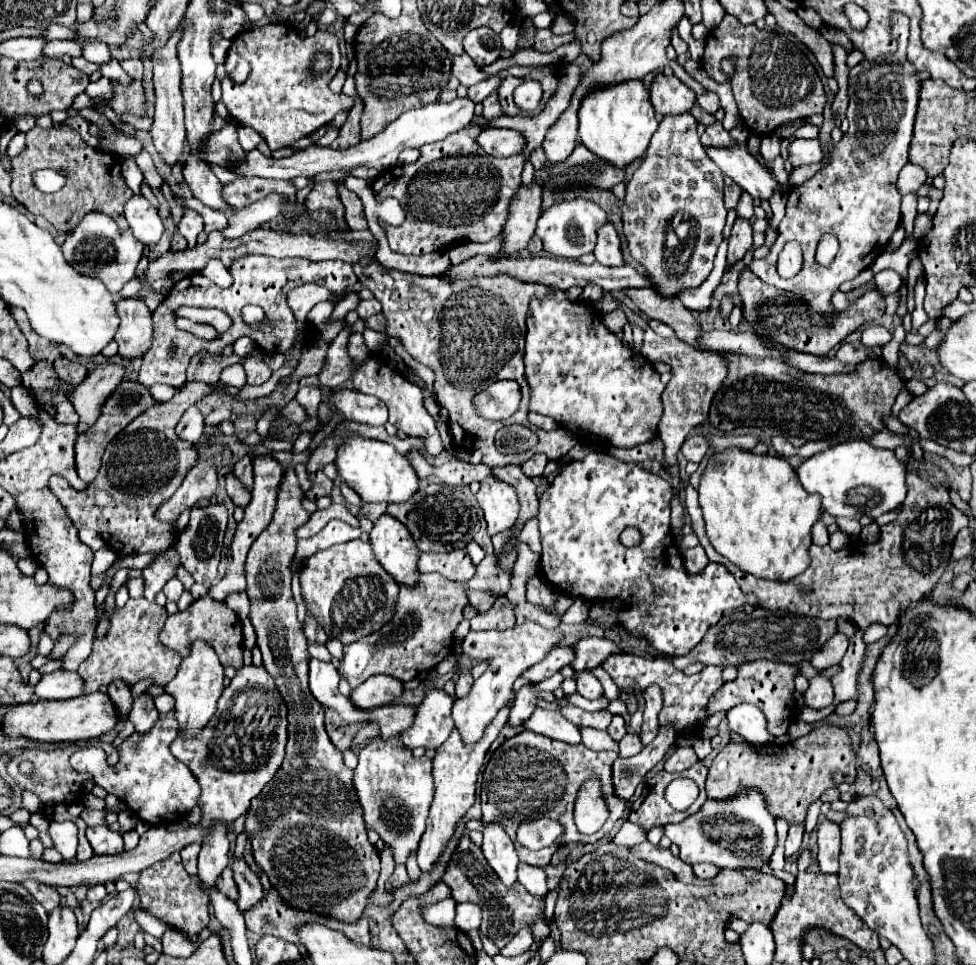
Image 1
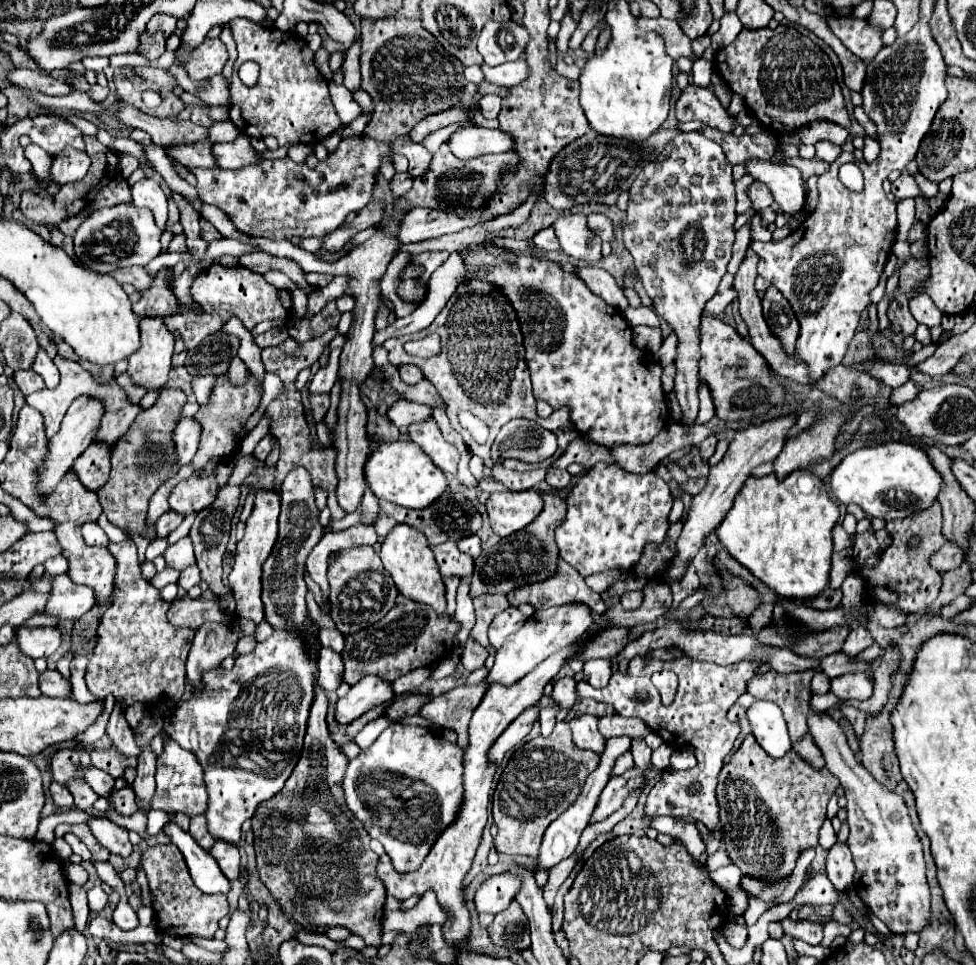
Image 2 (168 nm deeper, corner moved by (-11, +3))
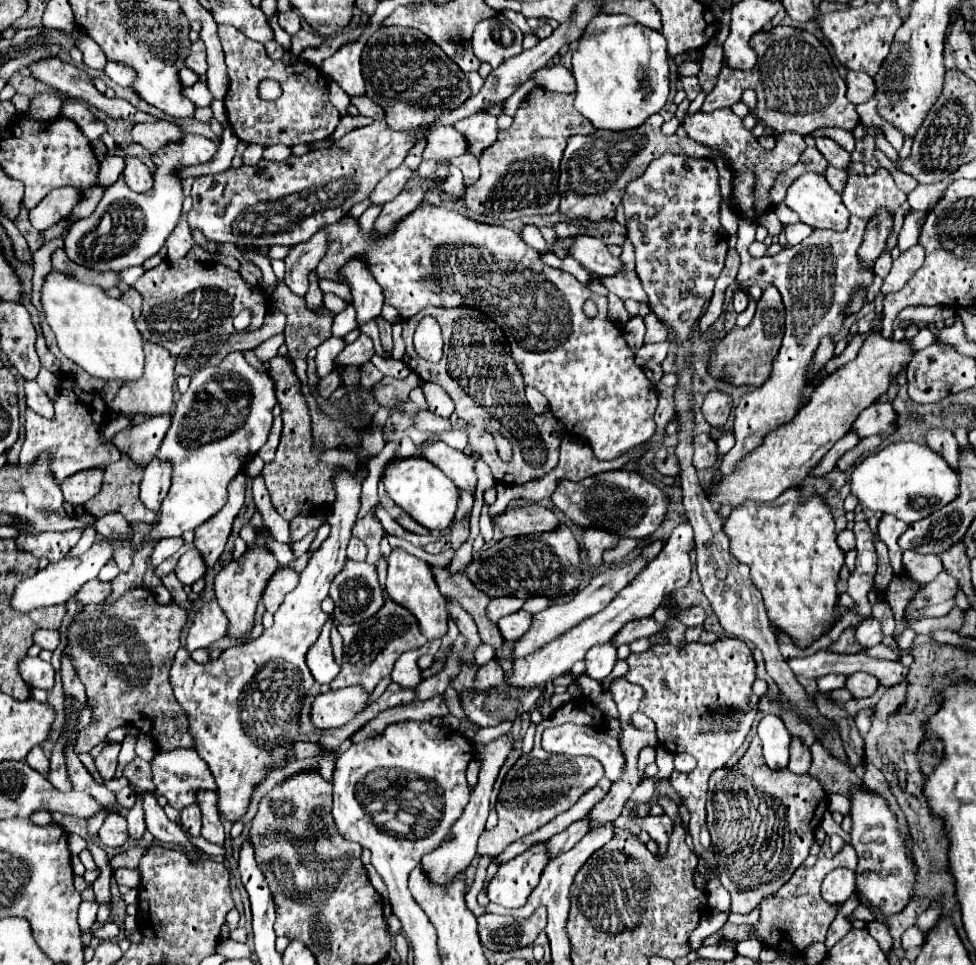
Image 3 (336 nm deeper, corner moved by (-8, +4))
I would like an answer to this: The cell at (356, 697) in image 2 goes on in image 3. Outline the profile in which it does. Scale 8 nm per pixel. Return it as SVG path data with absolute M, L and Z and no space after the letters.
M350 686L318 694L312 706L312 722L320 730L338 728L350 722L370 702L370 694L362 686Z

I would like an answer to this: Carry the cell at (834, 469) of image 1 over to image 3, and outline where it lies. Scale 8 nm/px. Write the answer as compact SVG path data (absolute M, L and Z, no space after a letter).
M892 442L852 468L850 492L864 508L878 514L892 514L906 524L914 524L958 496L958 474L928 446Z

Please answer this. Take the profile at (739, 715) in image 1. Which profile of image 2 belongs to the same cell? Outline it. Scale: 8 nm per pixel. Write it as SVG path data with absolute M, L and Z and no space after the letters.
M757 701L753 707L749 707L747 717L757 743L767 751L767 755L781 759L787 751L791 751L787 725L779 705L771 701Z

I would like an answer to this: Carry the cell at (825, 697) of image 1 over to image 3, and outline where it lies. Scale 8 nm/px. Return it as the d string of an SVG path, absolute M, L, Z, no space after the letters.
M858 672L858 674L850 674L850 676L846 678L846 686L844 686L844 688L846 688L856 700L860 700L860 698L872 696L878 686L880 686L880 682L878 682L876 676L866 674L866 672Z

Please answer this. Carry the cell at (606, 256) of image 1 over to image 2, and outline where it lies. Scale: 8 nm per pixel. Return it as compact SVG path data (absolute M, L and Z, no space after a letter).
M593 213L587 217L587 227L593 229L603 241L611 241L613 239L613 223L601 215L601 213Z

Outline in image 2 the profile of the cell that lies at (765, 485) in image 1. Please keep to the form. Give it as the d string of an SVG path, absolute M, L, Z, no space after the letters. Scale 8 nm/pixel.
M793 471L789 479L779 481L775 475L767 475L761 479L749 477L749 483L737 495L731 511L717 527L717 537L723 547L729 551L733 559L737 559L745 569L749 569L757 579L761 579L777 597L787 601L805 603L815 599L829 585L829 569L831 569L831 553L833 539L831 529L839 519L837 501L829 495L829 489L823 481L809 471Z

